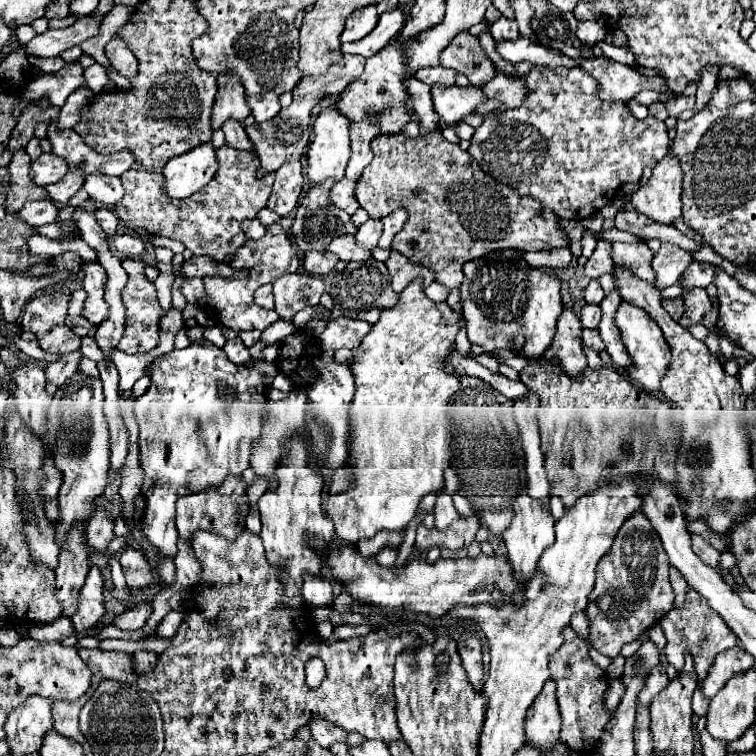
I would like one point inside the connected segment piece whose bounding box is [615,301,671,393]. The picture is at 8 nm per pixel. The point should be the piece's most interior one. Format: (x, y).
(644, 340)

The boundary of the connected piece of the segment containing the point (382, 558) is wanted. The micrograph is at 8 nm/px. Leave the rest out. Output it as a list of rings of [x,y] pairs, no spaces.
[[[385,545],[377,555],[375,555],[375,559],[379,561],[379,565],[383,565],[383,567],[393,567],[395,565],[395,559],[397,559],[397,547],[391,547],[391,545]]]

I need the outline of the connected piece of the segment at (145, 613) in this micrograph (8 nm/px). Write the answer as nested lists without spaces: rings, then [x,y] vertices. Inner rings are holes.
[[[139,603],[135,609],[127,609],[123,613],[119,613],[115,619],[113,619],[113,625],[119,627],[119,629],[125,629],[125,631],[135,631],[135,629],[141,629],[149,615],[151,615],[151,607],[147,603]]]

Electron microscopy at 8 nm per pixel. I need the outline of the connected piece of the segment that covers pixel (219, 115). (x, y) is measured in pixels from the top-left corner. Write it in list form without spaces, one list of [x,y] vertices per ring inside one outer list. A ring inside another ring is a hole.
[[[221,73],[217,75],[217,83],[219,91],[213,105],[213,121],[211,121],[213,129],[219,129],[221,123],[227,119],[243,121],[251,113],[245,101],[245,87],[237,75]]]

